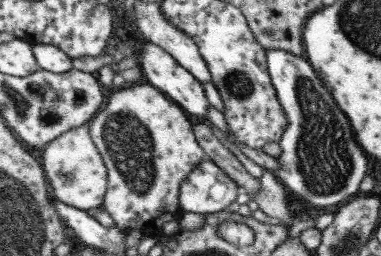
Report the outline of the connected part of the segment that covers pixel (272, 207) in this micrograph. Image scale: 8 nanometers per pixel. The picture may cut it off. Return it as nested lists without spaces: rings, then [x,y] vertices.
[[[264,169],[259,180],[261,181],[261,190],[252,199],[258,203],[260,211],[264,211],[266,215],[286,227],[294,225],[297,220],[292,217],[286,206],[285,196],[288,191],[285,185],[272,170]]]

